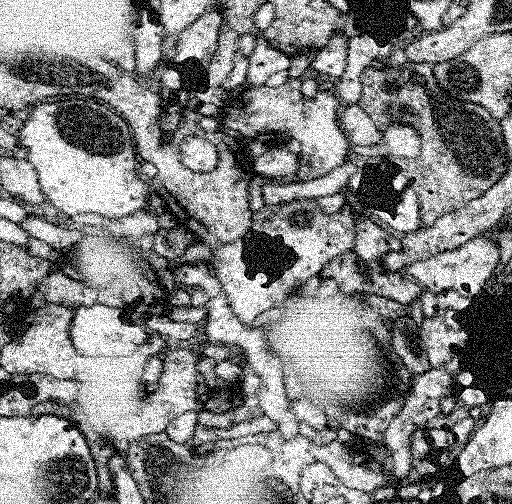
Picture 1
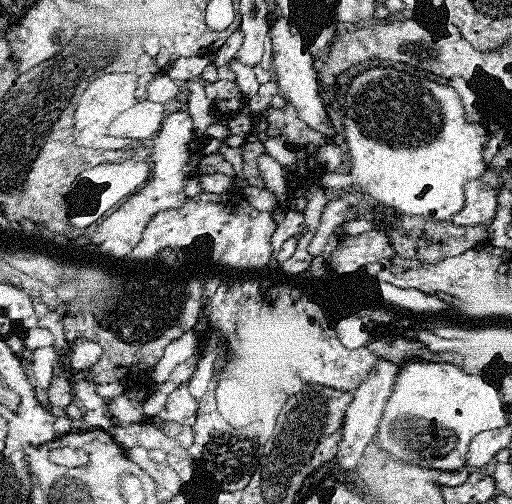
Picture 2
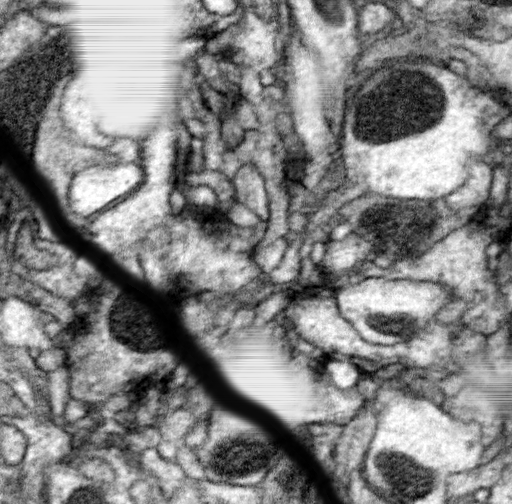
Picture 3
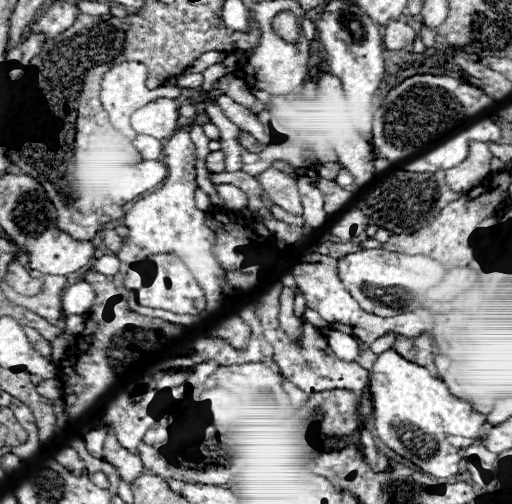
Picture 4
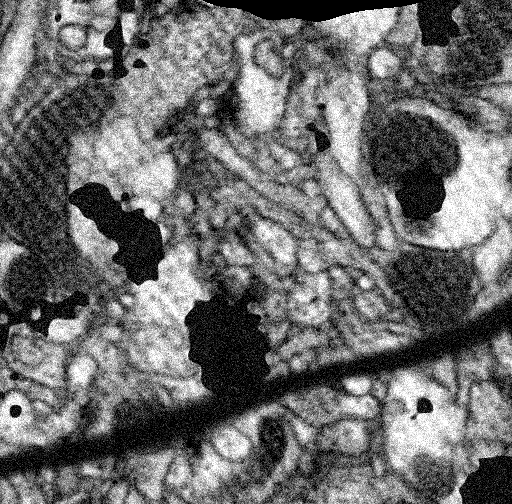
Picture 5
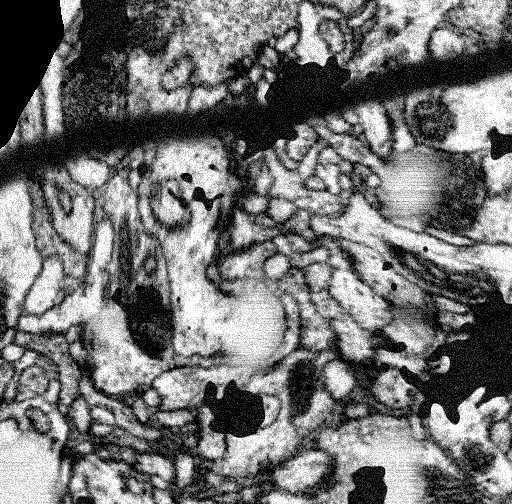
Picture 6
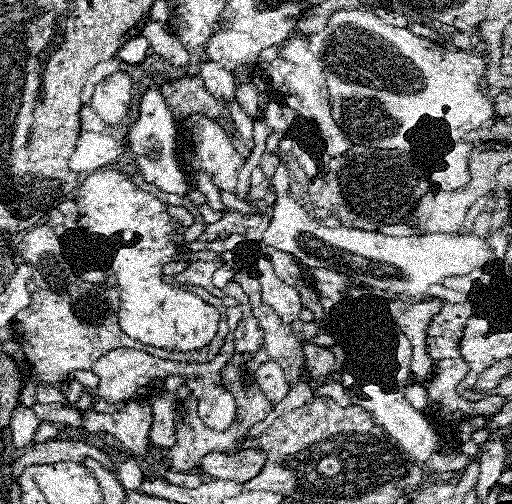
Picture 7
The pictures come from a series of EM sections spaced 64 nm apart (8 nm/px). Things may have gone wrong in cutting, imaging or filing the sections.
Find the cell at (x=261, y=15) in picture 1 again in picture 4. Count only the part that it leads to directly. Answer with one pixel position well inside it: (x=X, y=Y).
(x=236, y=16)

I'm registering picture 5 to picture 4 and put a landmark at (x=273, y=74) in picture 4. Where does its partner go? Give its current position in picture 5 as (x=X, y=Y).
(x=258, y=107)

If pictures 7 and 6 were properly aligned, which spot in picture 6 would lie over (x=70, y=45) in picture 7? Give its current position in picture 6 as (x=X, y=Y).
(x=172, y=63)

